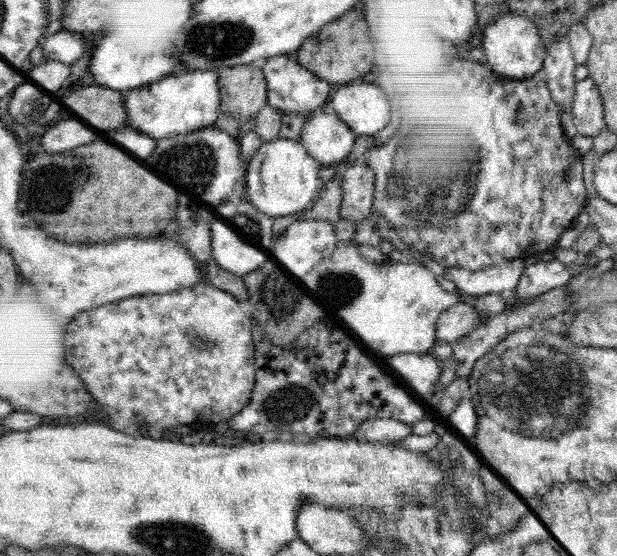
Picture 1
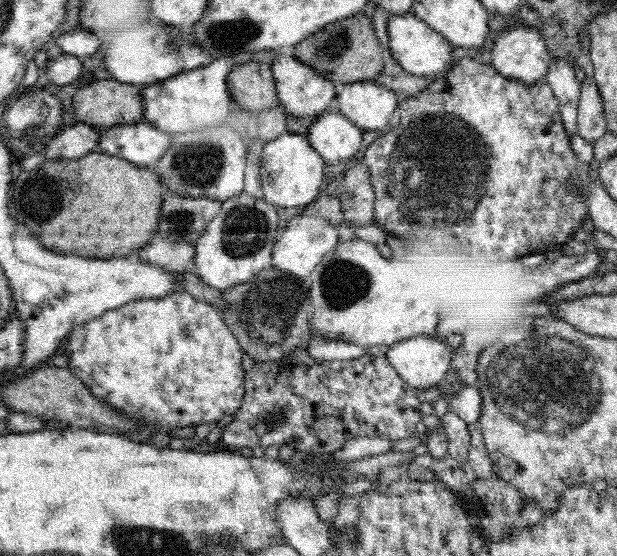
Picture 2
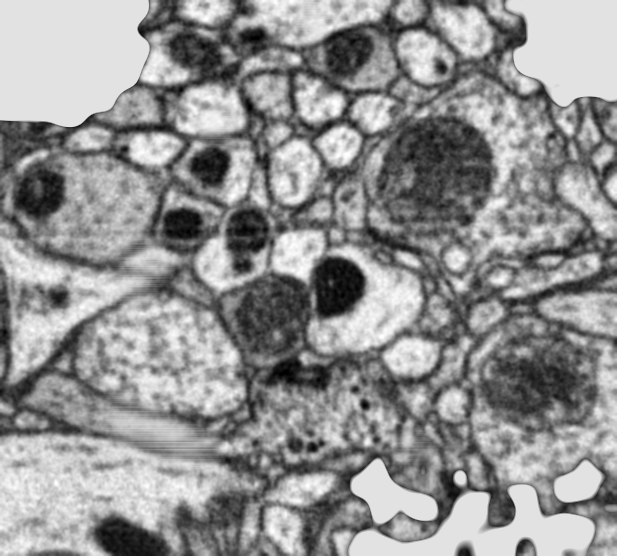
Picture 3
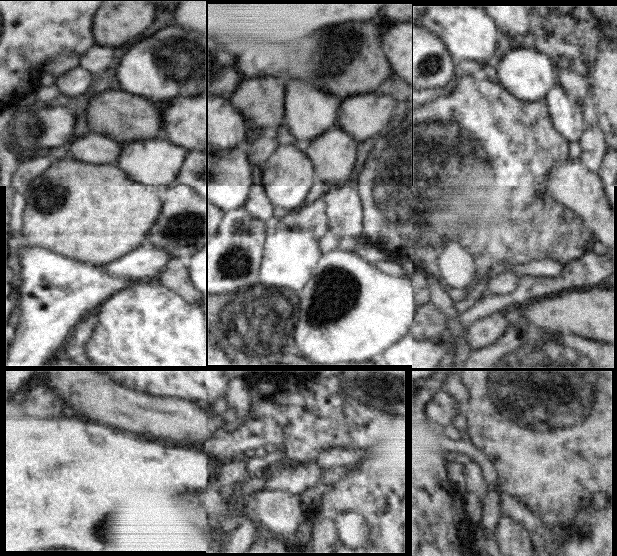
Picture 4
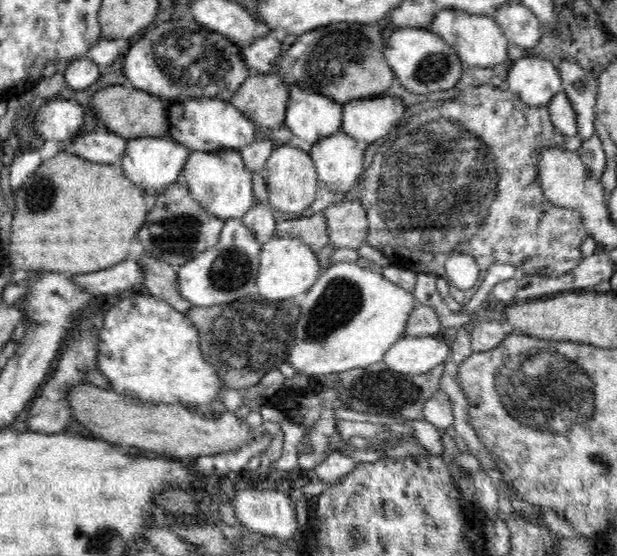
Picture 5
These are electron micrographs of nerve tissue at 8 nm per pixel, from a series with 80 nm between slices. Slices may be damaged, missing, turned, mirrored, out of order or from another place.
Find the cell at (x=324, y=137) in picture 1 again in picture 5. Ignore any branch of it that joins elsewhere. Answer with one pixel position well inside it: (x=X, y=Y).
(x=338, y=160)

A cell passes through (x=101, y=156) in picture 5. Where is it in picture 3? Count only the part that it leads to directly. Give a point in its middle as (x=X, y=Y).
(x=90, y=138)

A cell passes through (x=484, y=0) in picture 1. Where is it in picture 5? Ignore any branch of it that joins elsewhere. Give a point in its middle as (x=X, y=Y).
(x=518, y=24)

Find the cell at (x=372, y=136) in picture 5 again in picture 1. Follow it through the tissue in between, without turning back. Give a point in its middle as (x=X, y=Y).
(x=365, y=107)

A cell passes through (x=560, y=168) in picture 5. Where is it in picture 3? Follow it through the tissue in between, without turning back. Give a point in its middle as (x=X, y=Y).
(x=578, y=185)

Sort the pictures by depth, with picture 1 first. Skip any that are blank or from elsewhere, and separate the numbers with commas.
1, 2, 3, 4, 5

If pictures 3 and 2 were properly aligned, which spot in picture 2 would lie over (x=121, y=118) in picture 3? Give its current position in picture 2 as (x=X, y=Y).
(x=114, y=119)

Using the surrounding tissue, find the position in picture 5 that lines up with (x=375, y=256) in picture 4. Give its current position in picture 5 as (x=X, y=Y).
(x=383, y=260)

